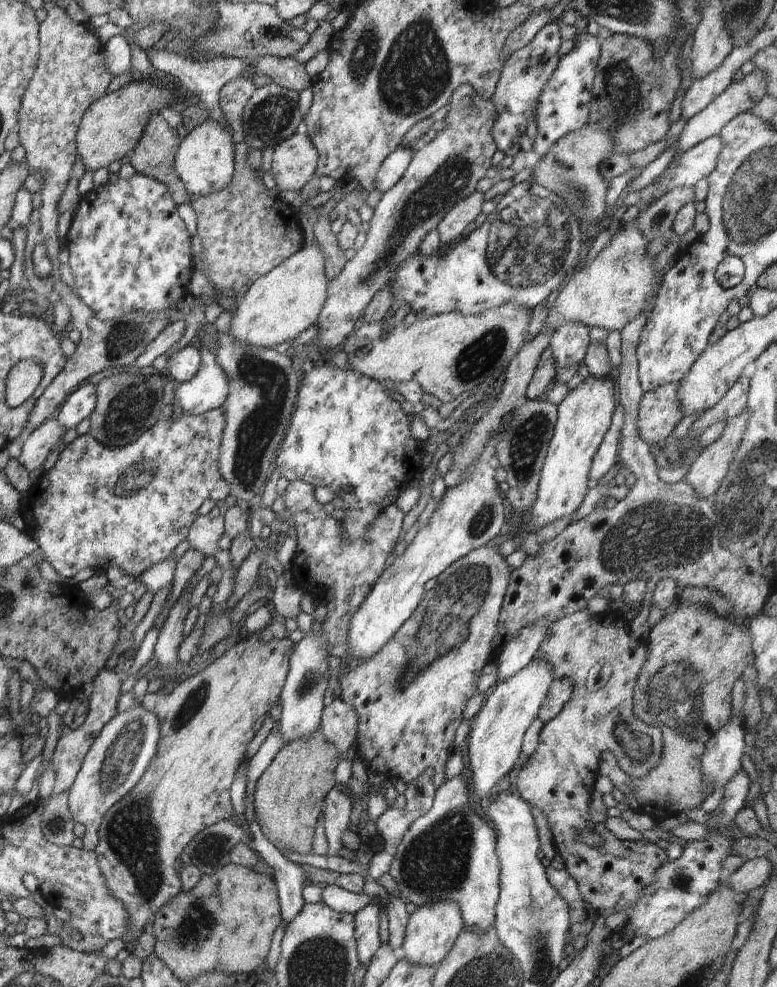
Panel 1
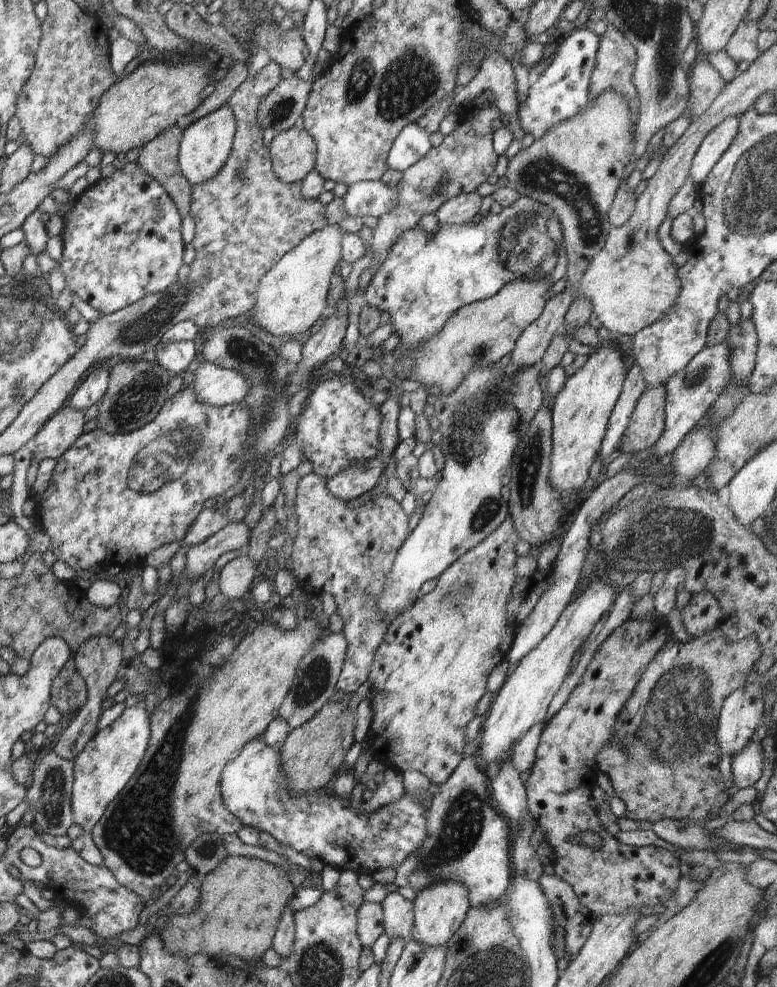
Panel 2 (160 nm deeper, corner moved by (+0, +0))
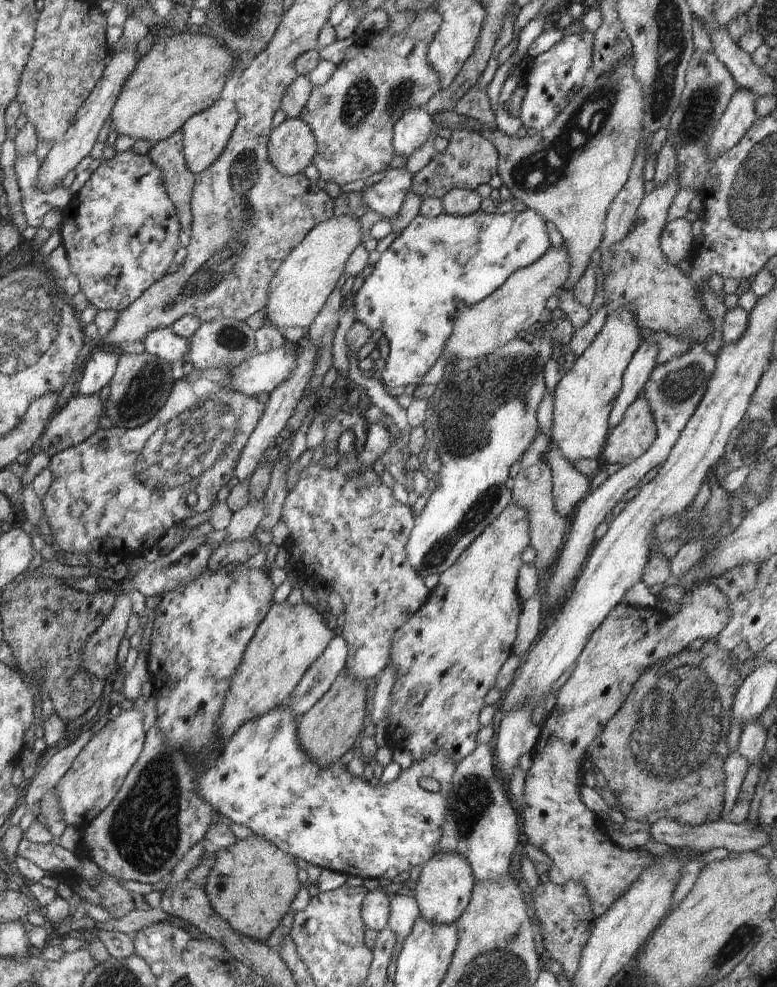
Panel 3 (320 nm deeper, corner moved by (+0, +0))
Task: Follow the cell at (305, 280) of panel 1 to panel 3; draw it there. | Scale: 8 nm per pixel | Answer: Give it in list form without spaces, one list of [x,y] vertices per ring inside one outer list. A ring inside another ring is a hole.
[[[352,215],[334,216],[327,221],[317,224],[306,234],[302,242],[288,255],[288,258],[284,259],[284,262],[282,262],[271,280],[269,301],[263,311],[265,321],[272,322],[272,324],[280,328],[290,328],[291,326],[298,326],[298,328],[303,329],[309,328],[314,318],[318,316],[318,313],[326,304],[328,297],[336,288],[336,282],[340,280],[340,276],[345,272],[345,264],[350,253],[354,252],[354,249],[366,240],[362,230],[360,230],[358,220],[359,218]]]

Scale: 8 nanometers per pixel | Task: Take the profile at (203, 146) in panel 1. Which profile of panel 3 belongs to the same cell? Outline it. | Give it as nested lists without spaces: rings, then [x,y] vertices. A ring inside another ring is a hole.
[[[220,98],[210,108],[191,116],[181,128],[183,132],[183,155],[187,167],[195,174],[206,170],[226,148],[234,127],[237,125],[239,112],[235,102]]]

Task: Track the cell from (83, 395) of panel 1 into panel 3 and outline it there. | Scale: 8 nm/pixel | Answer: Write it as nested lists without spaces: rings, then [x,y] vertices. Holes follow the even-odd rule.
[[[96,350],[88,355],[80,369],[80,376],[76,382],[76,394],[90,396],[99,394],[114,376],[117,369],[119,355],[106,350]]]

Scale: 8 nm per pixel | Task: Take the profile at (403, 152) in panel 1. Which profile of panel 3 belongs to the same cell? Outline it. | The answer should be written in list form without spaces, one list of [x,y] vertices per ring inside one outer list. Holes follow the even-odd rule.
[[[424,107],[406,109],[393,128],[396,155],[409,157],[429,136],[434,136],[433,118]]]

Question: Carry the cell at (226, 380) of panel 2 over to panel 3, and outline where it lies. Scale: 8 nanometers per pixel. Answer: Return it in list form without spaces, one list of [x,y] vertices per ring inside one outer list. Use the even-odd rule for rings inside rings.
[[[288,343],[242,361],[231,370],[229,387],[249,397],[258,396],[262,392],[270,394],[295,369],[296,348],[297,346]]]

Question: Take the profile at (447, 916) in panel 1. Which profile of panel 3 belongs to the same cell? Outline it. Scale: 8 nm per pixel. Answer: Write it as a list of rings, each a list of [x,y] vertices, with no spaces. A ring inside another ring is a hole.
[[[437,852],[426,864],[423,864],[415,882],[415,899],[421,916],[438,924],[450,924],[457,921],[468,906],[476,883],[466,858],[459,854]]]

